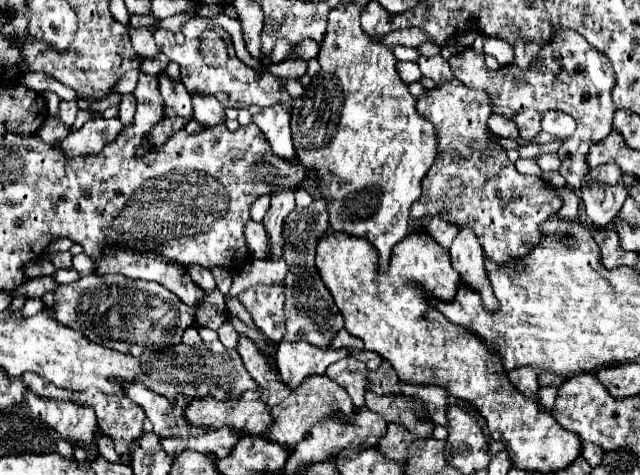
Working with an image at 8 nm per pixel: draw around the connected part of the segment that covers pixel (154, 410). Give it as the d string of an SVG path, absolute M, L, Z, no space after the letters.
M109 379L109 381L121 385L123 393L145 411L147 419L153 425L153 431L163 439L195 437L213 431L213 427L195 427L187 423L185 409L191 403L191 397L177 397L177 403L171 405L163 395L149 391L141 383L127 383L121 379Z

